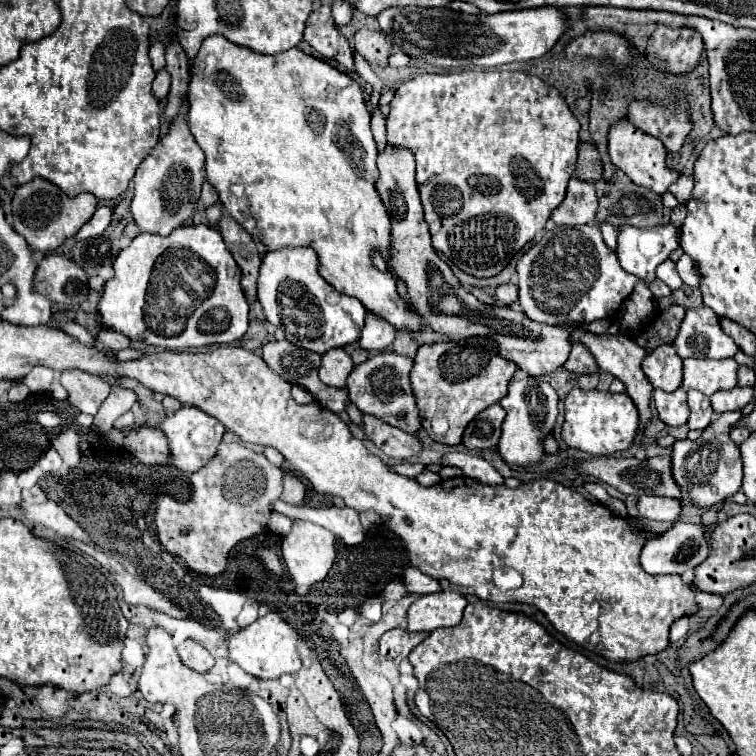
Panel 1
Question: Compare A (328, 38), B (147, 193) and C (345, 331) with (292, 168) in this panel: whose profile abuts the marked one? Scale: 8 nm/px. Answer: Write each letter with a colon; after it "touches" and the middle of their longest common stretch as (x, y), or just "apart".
A: touches (334, 65)
B: touches (196, 141)
C: touches (320, 274)

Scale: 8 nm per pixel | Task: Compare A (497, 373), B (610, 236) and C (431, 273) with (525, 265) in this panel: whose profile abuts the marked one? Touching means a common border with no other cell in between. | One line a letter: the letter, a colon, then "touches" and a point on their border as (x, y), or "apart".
A: apart
B: touches (603, 241)
C: touches (540, 322)

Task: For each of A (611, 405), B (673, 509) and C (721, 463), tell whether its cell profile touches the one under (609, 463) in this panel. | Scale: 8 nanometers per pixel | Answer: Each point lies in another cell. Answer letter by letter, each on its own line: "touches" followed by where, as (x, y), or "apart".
A: touches (607, 455)
B: touches (661, 496)
C: touches (674, 478)

